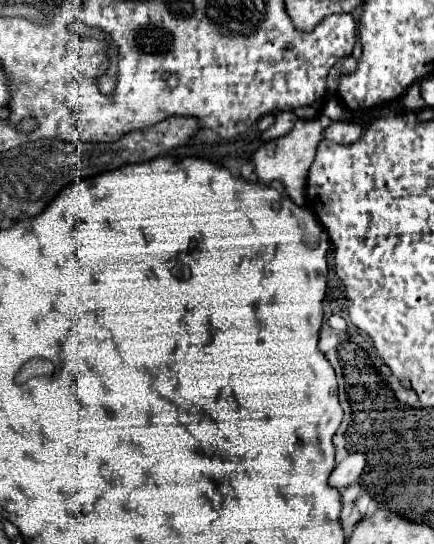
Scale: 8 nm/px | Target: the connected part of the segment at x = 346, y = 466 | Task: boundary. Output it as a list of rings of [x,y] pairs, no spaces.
[[[351,453],[351,455],[347,455],[347,459],[343,459],[333,469],[333,473],[329,477],[329,485],[341,491],[341,489],[357,483],[359,477],[361,477],[361,473],[363,473],[363,467],[365,467],[365,455],[363,453]]]

